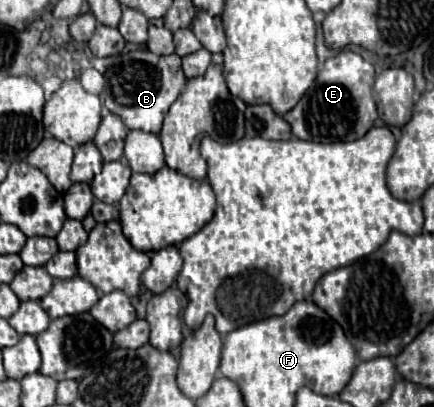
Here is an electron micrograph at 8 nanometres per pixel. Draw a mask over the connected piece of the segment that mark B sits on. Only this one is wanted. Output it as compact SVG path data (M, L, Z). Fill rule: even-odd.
M141 48L119 54L115 58L115 64L105 72L105 88L99 98L113 114L123 120L127 128L139 128L143 132L159 134L169 106L179 98L185 82L187 78L181 70L181 58L177 54L155 56L147 48Z

